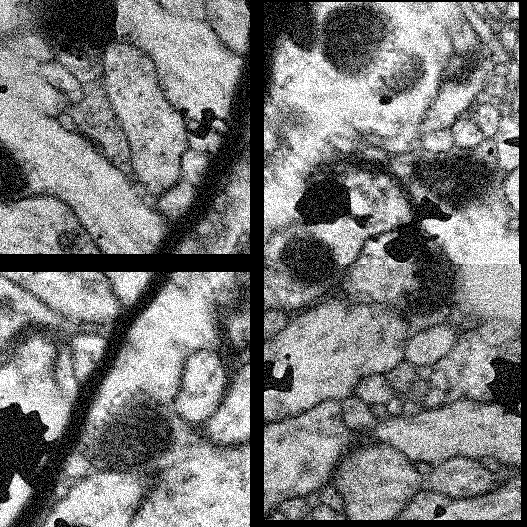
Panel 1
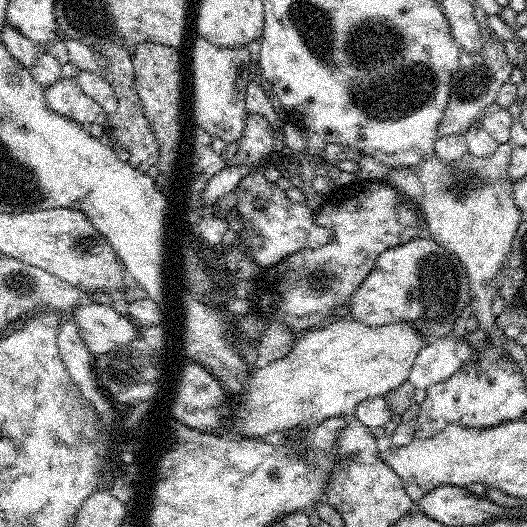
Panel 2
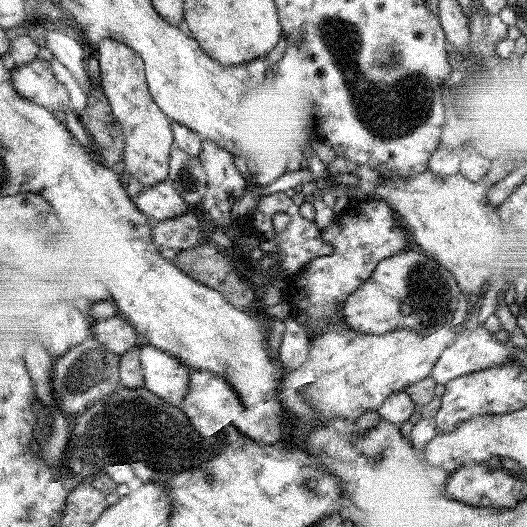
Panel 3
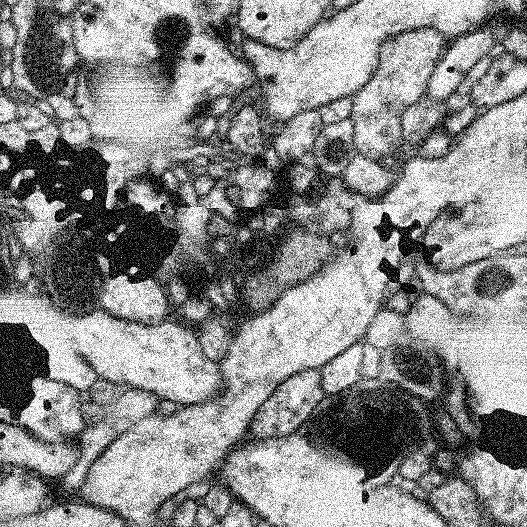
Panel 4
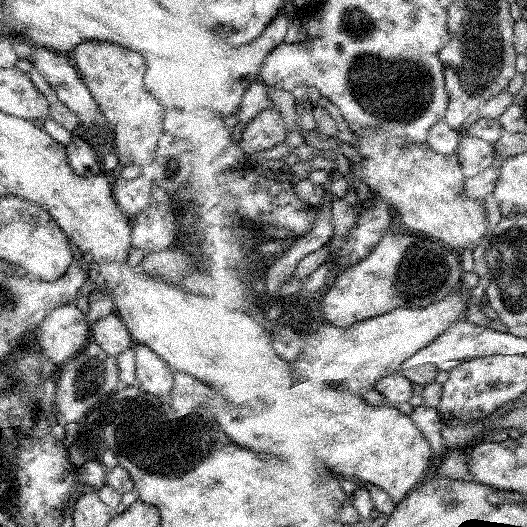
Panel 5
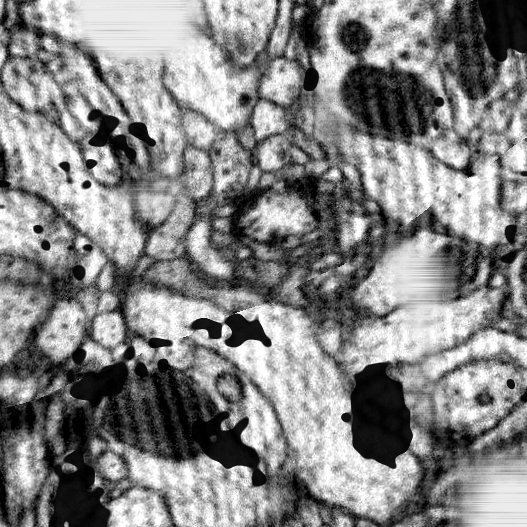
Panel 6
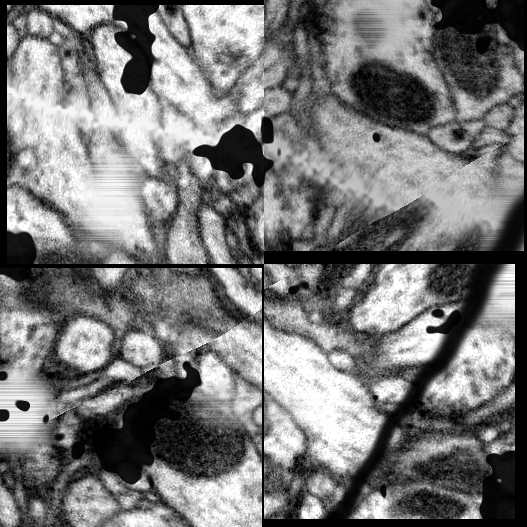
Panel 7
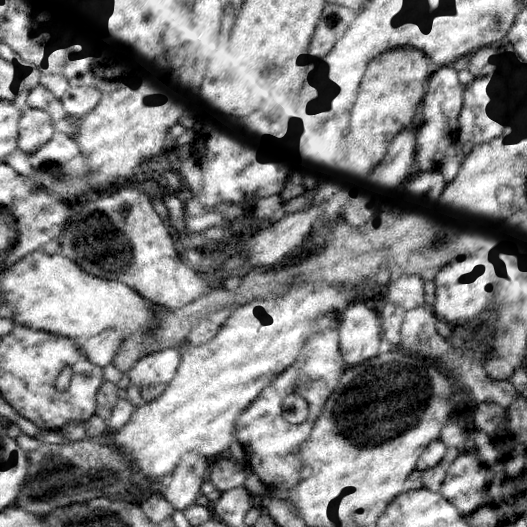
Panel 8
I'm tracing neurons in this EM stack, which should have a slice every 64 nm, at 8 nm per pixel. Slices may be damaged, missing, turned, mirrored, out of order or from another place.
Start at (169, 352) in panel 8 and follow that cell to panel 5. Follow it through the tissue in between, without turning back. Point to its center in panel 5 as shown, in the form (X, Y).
(396, 389)

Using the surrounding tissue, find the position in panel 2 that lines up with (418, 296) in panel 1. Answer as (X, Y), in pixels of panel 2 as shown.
(424, 316)

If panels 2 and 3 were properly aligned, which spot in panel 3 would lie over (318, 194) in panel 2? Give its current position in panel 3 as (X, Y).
(326, 208)

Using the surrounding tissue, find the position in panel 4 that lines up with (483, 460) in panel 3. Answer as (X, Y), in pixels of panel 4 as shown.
(15, 471)

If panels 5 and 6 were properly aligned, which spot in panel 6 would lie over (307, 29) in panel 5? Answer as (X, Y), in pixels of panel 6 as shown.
(303, 44)

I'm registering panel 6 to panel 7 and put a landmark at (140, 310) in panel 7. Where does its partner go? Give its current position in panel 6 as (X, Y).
(114, 291)

